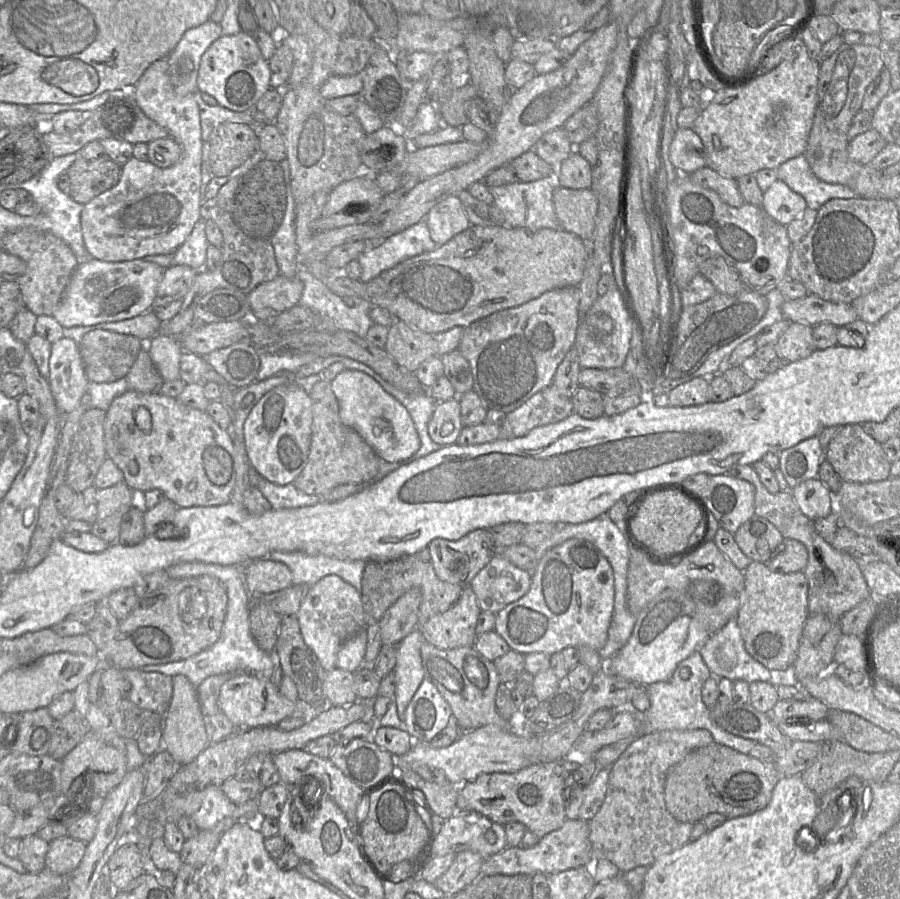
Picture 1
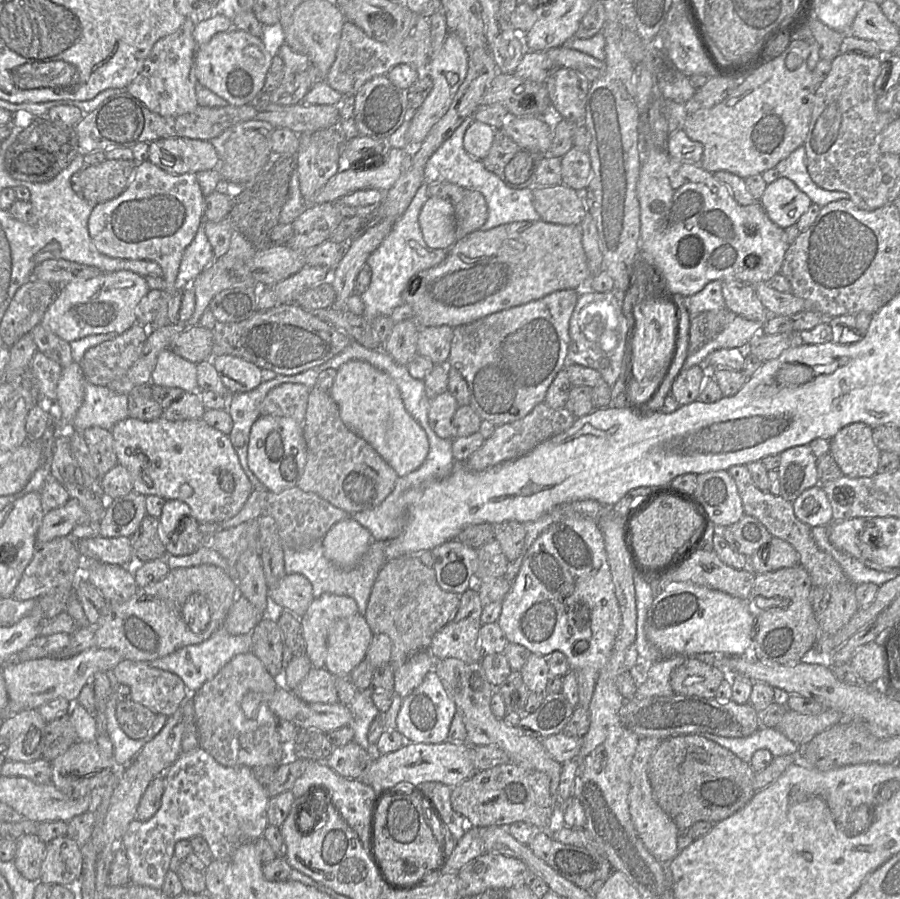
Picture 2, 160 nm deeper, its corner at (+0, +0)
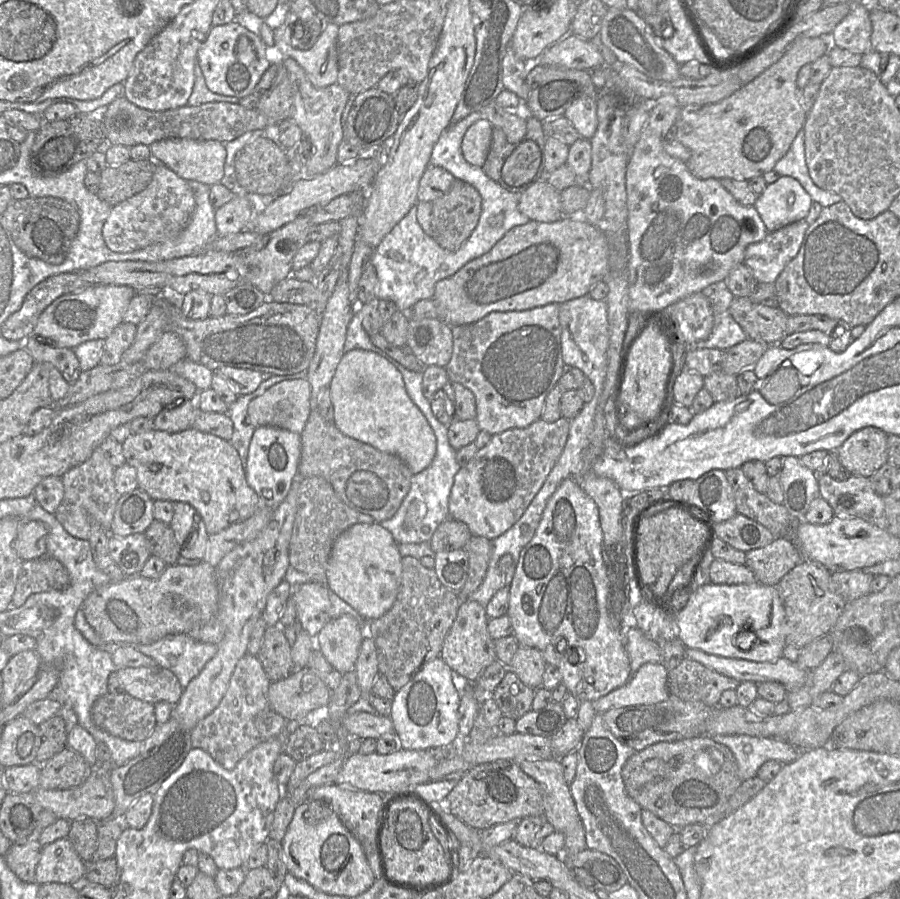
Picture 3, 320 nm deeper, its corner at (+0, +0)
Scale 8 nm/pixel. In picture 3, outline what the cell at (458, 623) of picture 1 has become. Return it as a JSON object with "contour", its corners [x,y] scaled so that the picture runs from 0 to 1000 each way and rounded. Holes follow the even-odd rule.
{"contour":[[[518,666],[512,670],[488,729],[510,758],[528,760],[536,746],[552,733],[550,713],[541,700],[543,689],[539,675],[530,669]]]}

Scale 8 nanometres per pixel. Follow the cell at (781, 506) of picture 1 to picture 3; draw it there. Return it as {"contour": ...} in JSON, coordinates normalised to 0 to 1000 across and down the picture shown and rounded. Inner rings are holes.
{"contour":[[[824,521],[807,523],[806,527],[809,536],[813,541],[819,571],[850,585],[861,595],[861,597],[874,597],[884,605],[886,580],[889,582],[891,578],[881,577],[870,561],[860,560],[853,554],[851,548],[842,547],[834,535],[829,531]]]}

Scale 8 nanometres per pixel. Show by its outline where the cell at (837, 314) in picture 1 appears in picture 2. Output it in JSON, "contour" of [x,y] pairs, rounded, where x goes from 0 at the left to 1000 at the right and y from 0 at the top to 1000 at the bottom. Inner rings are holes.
{"contour":[[[843,314],[837,320],[856,352],[880,352],[899,344],[899,337],[880,325],[863,324],[850,314]]]}

